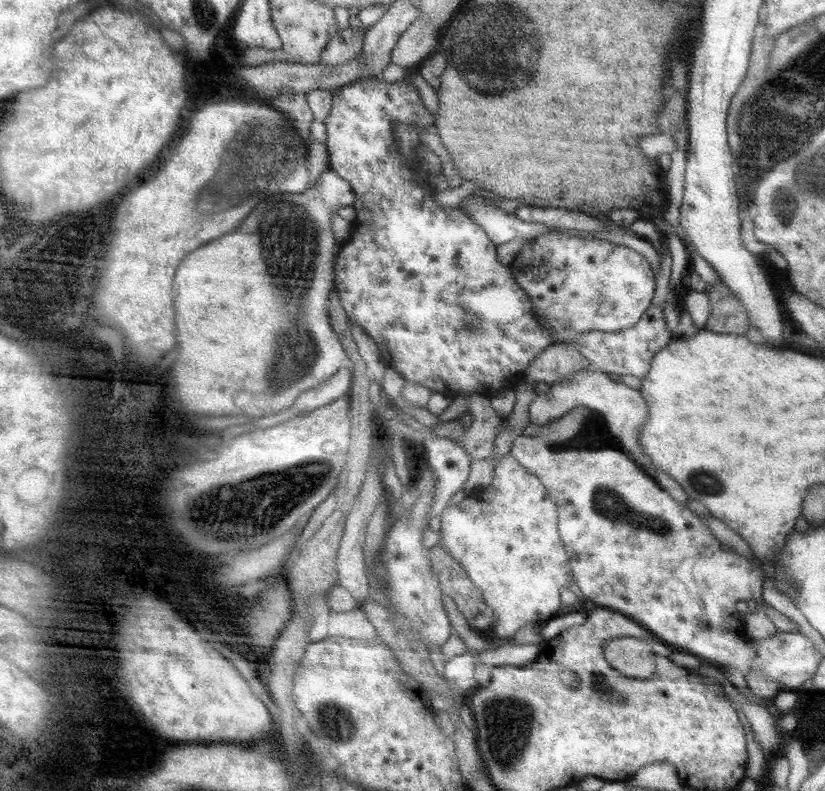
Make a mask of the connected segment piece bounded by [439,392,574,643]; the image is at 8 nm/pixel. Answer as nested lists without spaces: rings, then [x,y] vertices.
[[[474,392],[454,396],[458,397],[469,402],[468,413],[473,416],[473,421],[456,443],[465,450],[472,461],[491,458],[494,465],[494,480],[482,490],[467,493],[460,503],[450,502],[445,506],[439,514],[439,531],[442,532],[439,546],[447,550],[450,556],[465,568],[468,578],[479,588],[484,602],[494,613],[492,634],[496,635],[498,640],[507,643],[514,633],[527,624],[545,623],[553,618],[563,606],[560,599],[562,588],[569,588],[574,578],[569,567],[569,556],[559,533],[559,516],[555,500],[535,474],[524,468],[511,452],[504,456],[495,455],[495,437],[504,422],[494,411],[492,399]]]

